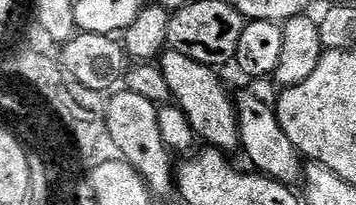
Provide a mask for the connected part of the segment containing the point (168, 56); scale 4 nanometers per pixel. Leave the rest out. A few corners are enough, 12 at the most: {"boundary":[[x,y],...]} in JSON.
{"boundary":[[172,48],[157,63],[204,144],[240,146],[238,113],[212,66]]}

